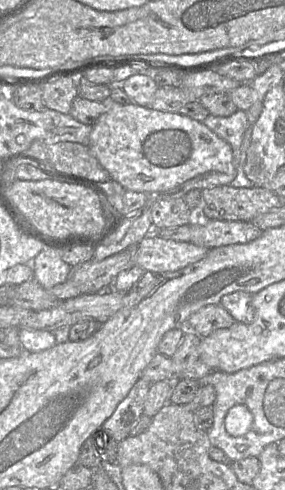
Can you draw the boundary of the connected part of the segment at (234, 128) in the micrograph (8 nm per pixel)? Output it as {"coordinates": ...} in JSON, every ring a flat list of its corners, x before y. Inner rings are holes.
{"coordinates":[[237,110,229,117,219,117,209,114,202,123,225,140,231,146,234,153,238,152,244,134,250,127,247,112,242,110]]}

